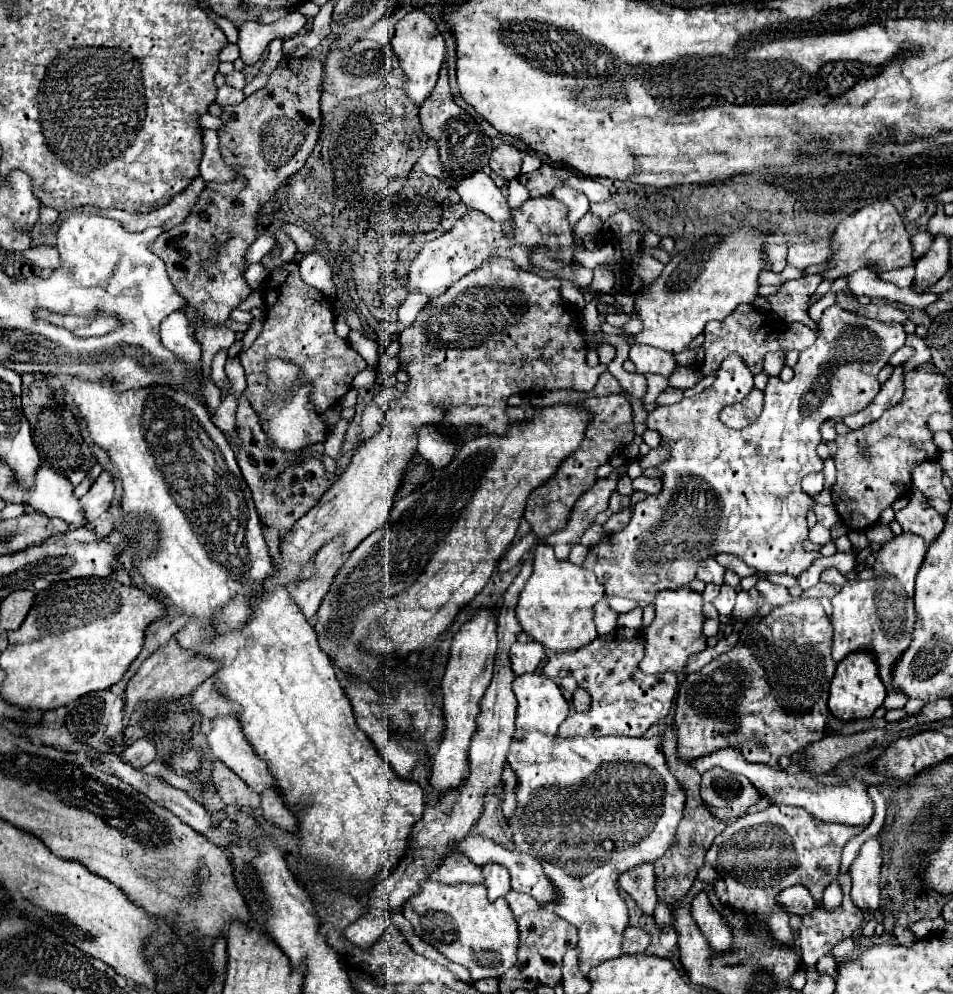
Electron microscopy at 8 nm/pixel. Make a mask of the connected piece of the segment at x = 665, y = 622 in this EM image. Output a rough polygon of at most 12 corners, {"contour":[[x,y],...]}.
{"contour":[[656,594],[644,672],[682,672],[706,648],[702,596]]}

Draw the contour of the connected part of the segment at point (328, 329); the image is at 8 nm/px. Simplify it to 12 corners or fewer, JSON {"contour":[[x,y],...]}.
{"contour":[[296,262],[268,274],[264,330],[240,354],[262,416],[270,358],[298,366],[322,414],[366,362]]}

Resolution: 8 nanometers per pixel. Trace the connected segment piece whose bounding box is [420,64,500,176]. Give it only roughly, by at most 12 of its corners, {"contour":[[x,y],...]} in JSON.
{"contour":[[448,64],[420,106],[456,176],[482,170],[500,132],[454,102]]}

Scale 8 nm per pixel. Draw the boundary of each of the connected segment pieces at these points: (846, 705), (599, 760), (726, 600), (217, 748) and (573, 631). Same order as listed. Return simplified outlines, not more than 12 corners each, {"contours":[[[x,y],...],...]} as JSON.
{"contours":[[[856,650],[838,664],[828,708],[842,720],[882,706],[876,656]],[[514,680],[510,828],[578,928],[620,956],[618,878],[676,846],[662,742],[554,742],[558,684]],[[722,586],[714,600],[720,616],[730,616],[736,600],[732,586]],[[232,716],[210,720],[210,752],[254,790],[274,786]],[[534,548],[516,606],[522,630],[550,652],[598,636],[604,586]]]}

